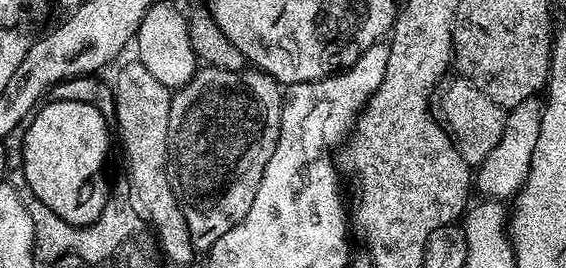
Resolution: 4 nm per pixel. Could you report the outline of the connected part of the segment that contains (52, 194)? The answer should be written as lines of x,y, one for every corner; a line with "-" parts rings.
52,99
40,104
33,114
33,123
24,134
21,164
33,195
70,224
93,223
105,207
109,190
103,170
107,165
108,118
90,102

